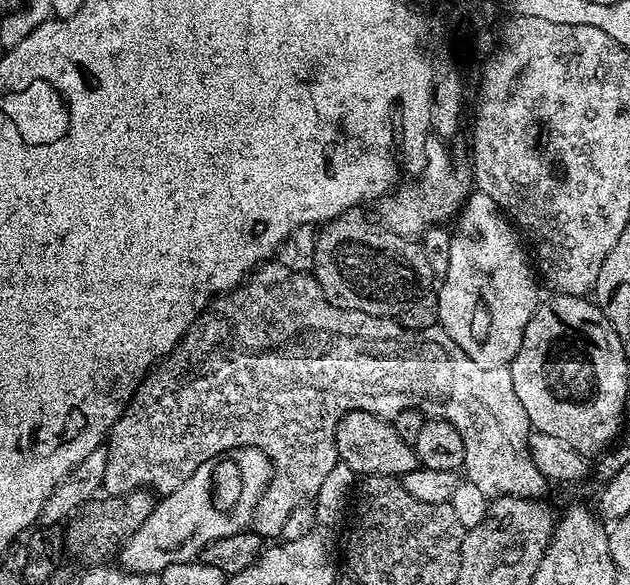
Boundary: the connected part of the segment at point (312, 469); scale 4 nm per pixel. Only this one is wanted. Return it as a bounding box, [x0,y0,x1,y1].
[102,262,548,538]

